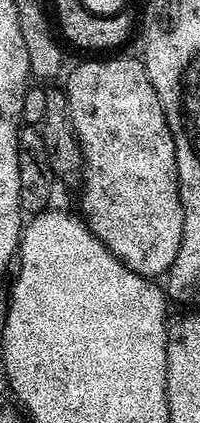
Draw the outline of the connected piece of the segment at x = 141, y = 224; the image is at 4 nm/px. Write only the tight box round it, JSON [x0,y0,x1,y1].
[68,56,184,280]

